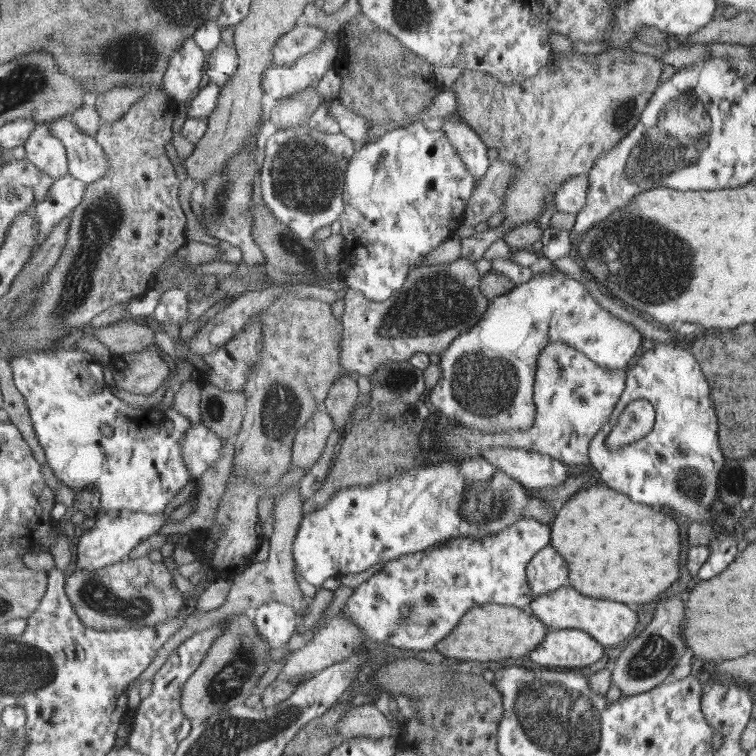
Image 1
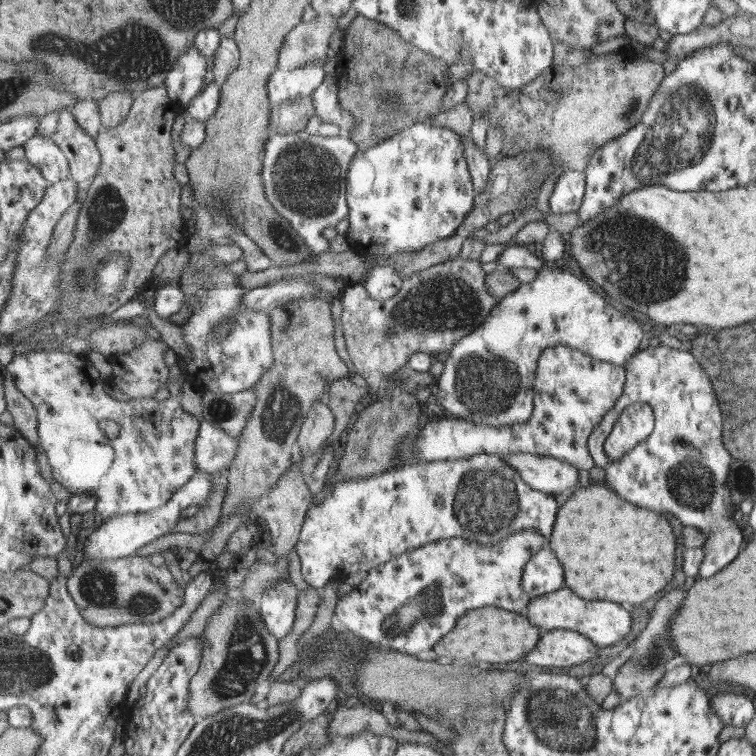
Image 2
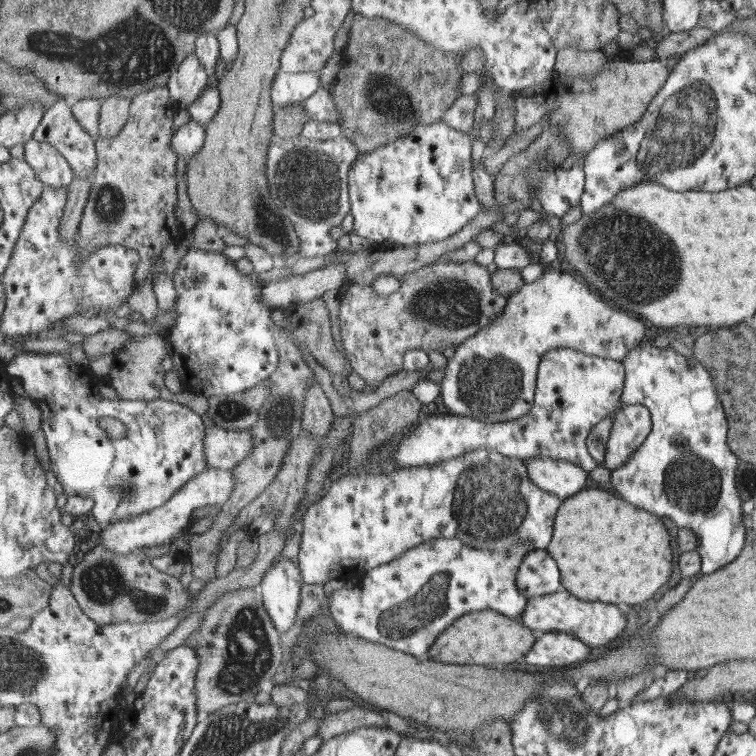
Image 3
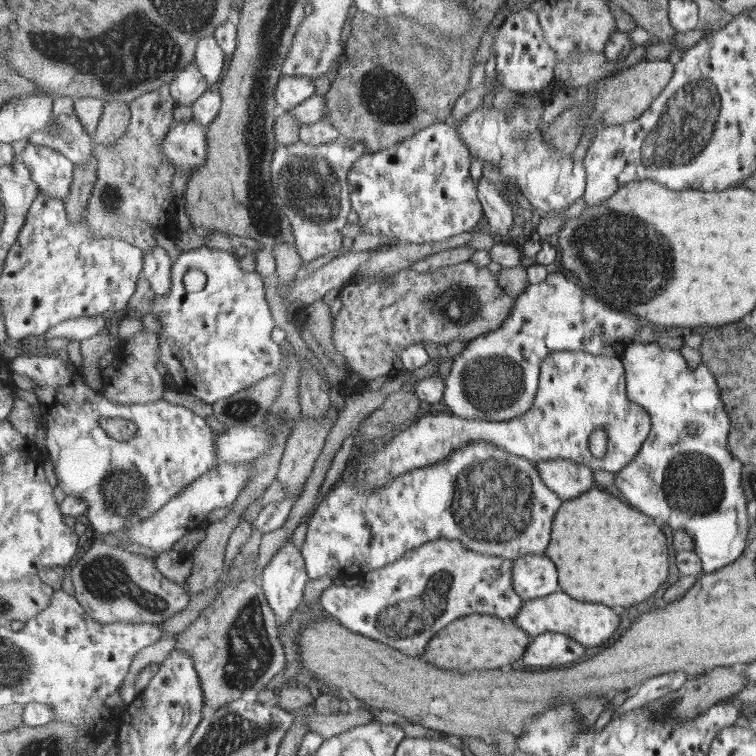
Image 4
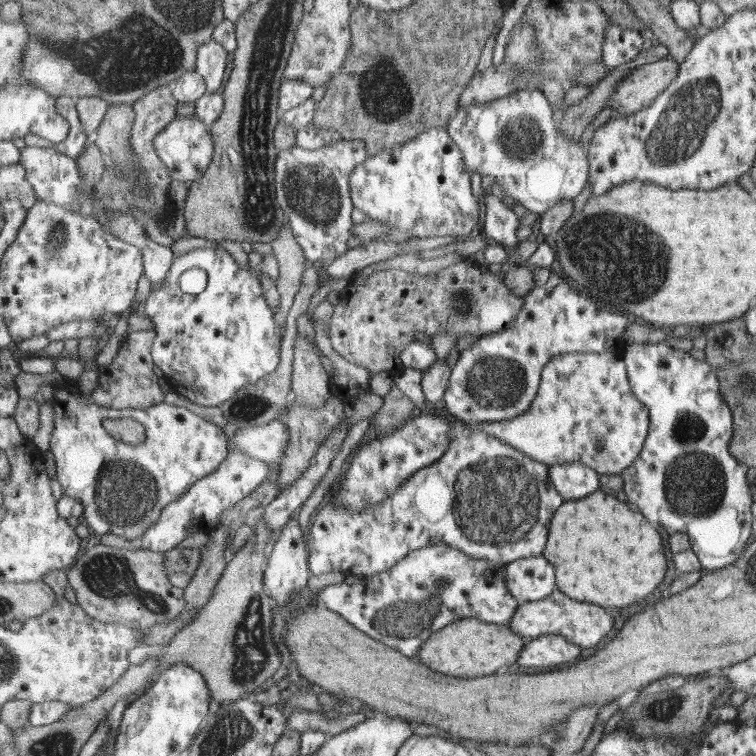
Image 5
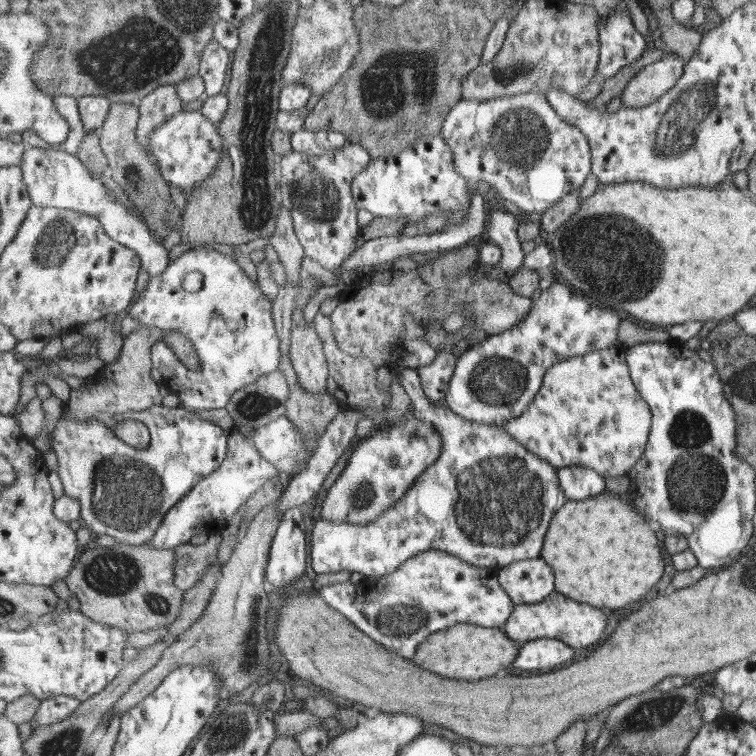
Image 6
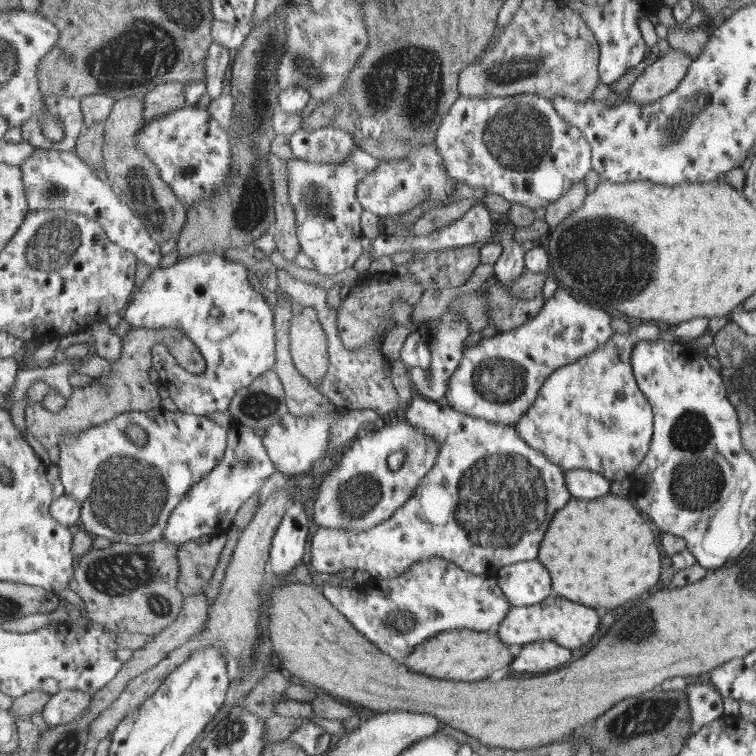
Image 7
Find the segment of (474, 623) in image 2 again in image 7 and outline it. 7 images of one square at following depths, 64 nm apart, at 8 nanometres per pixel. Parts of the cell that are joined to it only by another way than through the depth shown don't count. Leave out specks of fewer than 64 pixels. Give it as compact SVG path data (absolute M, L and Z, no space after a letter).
M467 628L446 630L428 638L415 648L405 660L405 665L413 671L450 681L480 681L489 678L493 672L510 666L516 657L516 650L505 643L497 629L476 631Z

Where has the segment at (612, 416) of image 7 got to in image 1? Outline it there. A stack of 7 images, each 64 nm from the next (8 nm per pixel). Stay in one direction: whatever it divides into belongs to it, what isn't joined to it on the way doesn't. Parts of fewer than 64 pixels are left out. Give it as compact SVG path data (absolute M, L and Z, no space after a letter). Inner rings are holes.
M561 342L552 343L542 351L538 359L534 400L538 406L535 426L529 430L511 432L483 432L465 424L450 422L443 429L431 431L432 449L456 458L477 457L491 447L527 449L552 456L573 466L574 469L591 465L590 442L599 429L609 421L626 389L626 371L610 372L574 347ZM639 403L626 409L620 416L613 432L609 435L607 445L619 449L627 443L642 440L651 432L654 425L654 409L645 403Z

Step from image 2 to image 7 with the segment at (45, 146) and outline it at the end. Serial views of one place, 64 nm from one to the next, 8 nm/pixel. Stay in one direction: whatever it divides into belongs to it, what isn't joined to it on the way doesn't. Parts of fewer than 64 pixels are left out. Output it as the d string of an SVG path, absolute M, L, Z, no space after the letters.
M43 149L29 155L22 164L23 182L31 209L67 209L68 212L87 214L103 223L107 236L119 246L132 250L151 268L159 269L163 260L161 245L151 237L143 219L134 213L116 186L97 178L97 172L87 166L75 152Z

